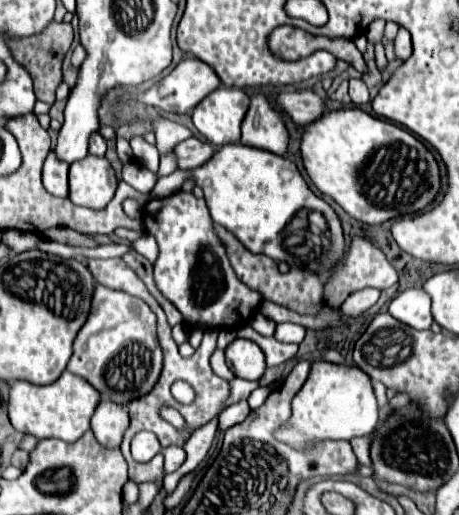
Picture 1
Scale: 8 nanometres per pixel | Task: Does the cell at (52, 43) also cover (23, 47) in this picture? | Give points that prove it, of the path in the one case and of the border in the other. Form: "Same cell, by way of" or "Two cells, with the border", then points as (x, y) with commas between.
Same cell, by way of (37, 47)

